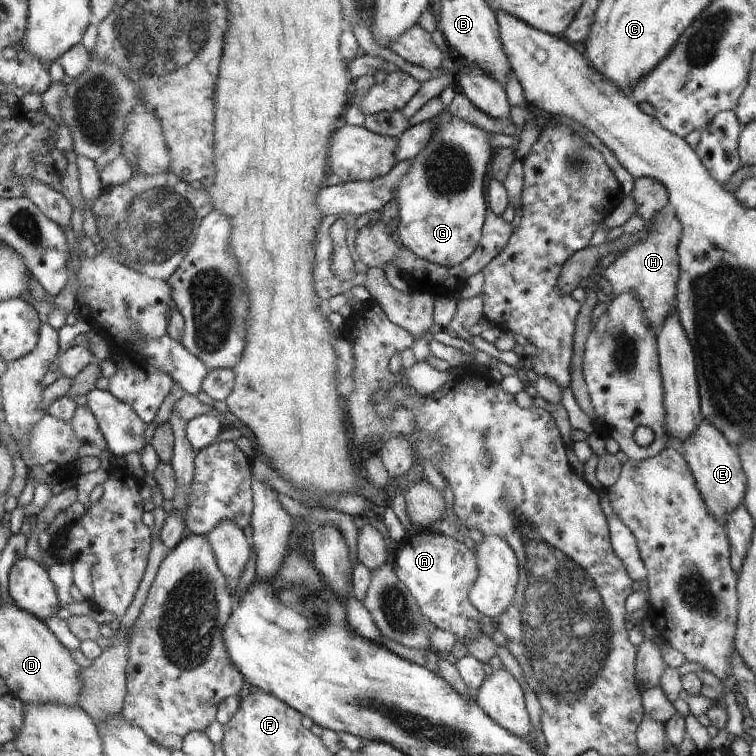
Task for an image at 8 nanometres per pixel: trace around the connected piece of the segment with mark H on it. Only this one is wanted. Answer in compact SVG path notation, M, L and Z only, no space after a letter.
M670 207L662 210L652 220L653 224L646 229L647 236L641 242L631 246L606 268L604 272L613 286L613 293L635 293L641 301L641 307L649 326L658 332L663 323L670 317L670 310L674 310L672 302L676 294L677 284L681 272L678 272L678 242L681 242L681 221L677 219Z

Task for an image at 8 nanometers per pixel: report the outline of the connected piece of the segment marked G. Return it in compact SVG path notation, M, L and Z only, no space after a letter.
M447 108L443 114L430 121L437 122L437 132L433 140L424 147L413 160L410 170L400 183L397 203L399 204L399 236L406 247L418 258L440 267L456 267L474 251L485 236L485 224L489 207L489 186L492 179L491 168L498 149L491 144L490 133L452 116Z

